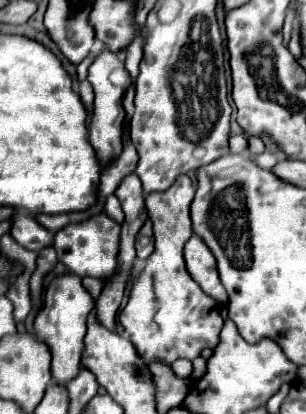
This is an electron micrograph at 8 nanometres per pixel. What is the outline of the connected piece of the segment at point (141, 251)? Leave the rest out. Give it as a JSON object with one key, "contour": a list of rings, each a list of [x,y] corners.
{"contour":[[[145,220],[143,228],[137,234],[137,258],[147,258],[153,252],[153,230],[151,220]]]}

